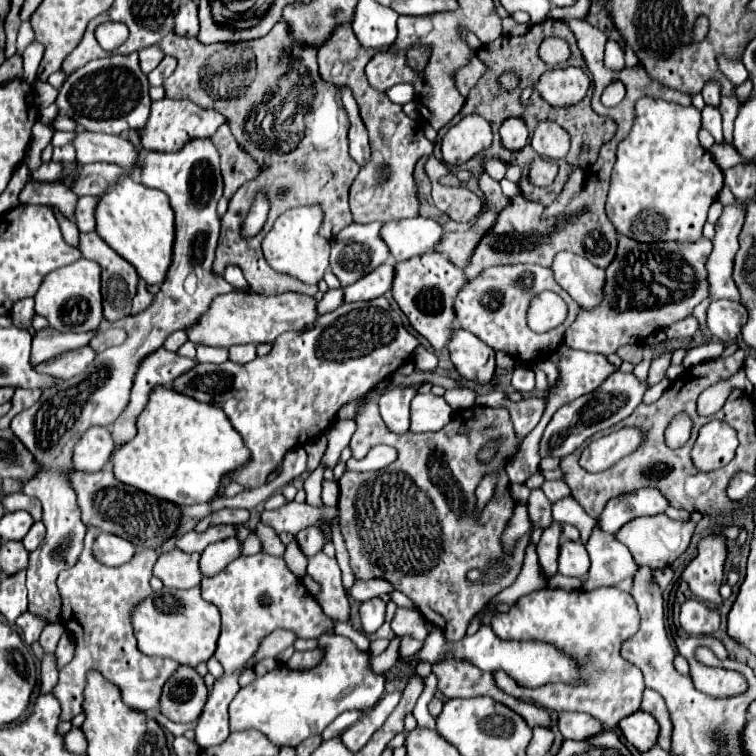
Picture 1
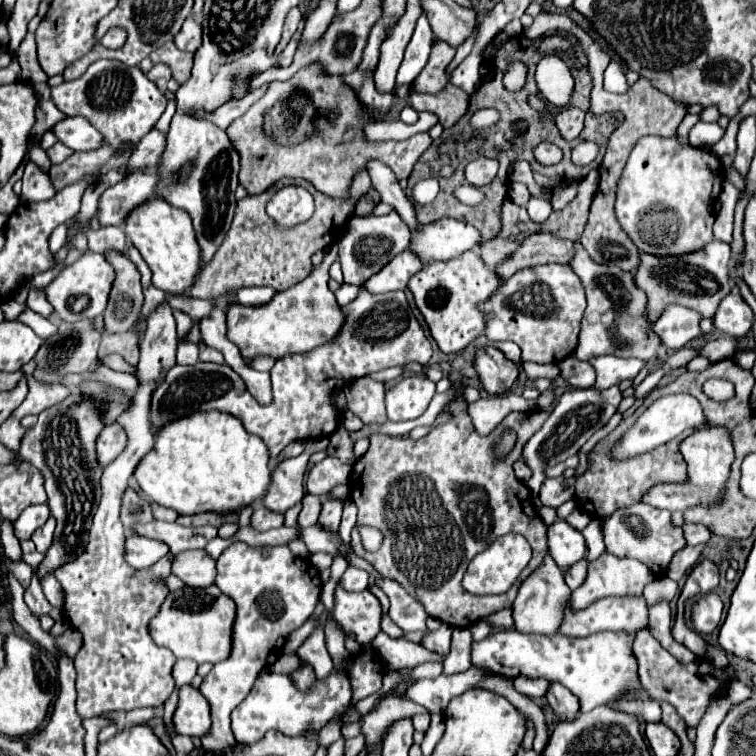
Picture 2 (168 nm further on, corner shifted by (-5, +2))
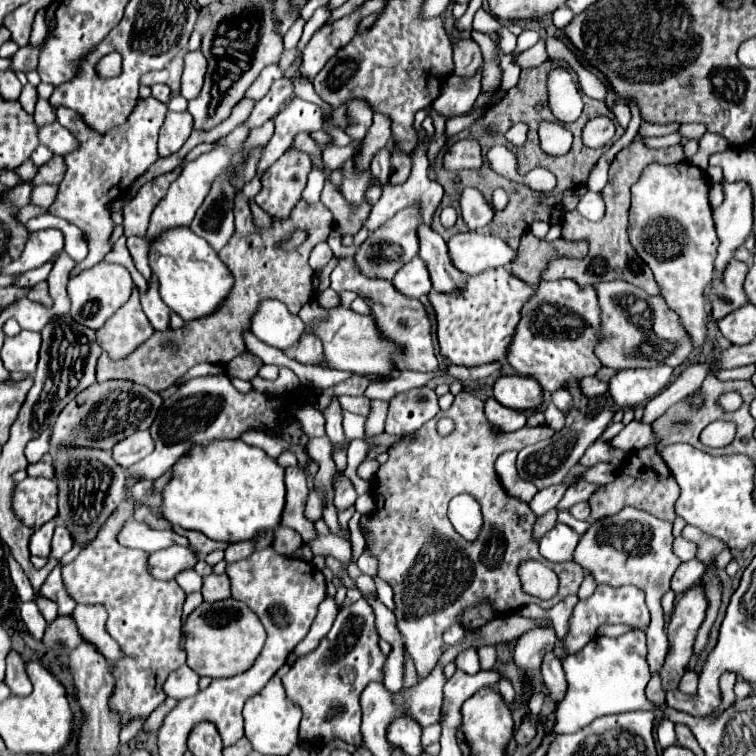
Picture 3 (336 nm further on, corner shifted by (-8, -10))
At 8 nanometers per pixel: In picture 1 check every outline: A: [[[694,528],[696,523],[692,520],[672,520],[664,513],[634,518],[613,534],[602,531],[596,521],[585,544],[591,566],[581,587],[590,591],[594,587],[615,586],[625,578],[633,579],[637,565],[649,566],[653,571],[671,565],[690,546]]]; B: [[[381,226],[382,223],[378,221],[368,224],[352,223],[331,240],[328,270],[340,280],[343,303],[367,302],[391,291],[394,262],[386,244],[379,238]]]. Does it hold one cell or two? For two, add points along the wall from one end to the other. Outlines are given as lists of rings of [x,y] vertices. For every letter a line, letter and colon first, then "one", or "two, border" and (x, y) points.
A: two, border (615, 532), (615, 536), (627, 548), (637, 564)
B: two, border (391, 260), (385, 261), (364, 276), (343, 287)

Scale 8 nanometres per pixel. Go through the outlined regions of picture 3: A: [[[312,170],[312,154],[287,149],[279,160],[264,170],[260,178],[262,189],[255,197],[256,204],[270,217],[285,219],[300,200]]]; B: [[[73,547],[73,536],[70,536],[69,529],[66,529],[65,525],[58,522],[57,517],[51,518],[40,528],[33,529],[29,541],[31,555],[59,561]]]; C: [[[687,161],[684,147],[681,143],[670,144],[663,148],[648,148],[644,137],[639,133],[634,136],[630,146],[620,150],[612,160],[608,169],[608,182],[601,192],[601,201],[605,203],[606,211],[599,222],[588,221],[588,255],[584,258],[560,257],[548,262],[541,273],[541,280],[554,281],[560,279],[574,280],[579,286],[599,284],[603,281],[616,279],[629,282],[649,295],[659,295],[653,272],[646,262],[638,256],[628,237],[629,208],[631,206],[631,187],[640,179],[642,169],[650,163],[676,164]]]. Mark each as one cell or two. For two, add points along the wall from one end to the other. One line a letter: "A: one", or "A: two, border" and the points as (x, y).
A: one
B: two, border (58, 522), (53, 529), (49, 556)
C: one

